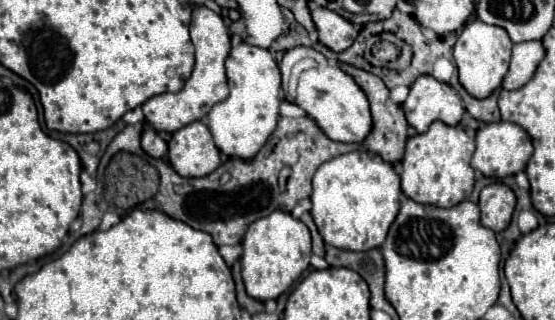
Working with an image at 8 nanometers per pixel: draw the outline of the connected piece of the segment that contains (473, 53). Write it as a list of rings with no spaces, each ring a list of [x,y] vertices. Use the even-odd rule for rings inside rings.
[[[479,19],[465,25],[463,33],[459,35],[455,43],[455,63],[459,69],[459,83],[465,87],[465,91],[477,99],[489,97],[495,89],[501,87],[501,81],[509,69],[511,59],[511,39],[509,33],[501,27],[491,27],[487,23],[481,23]]]

